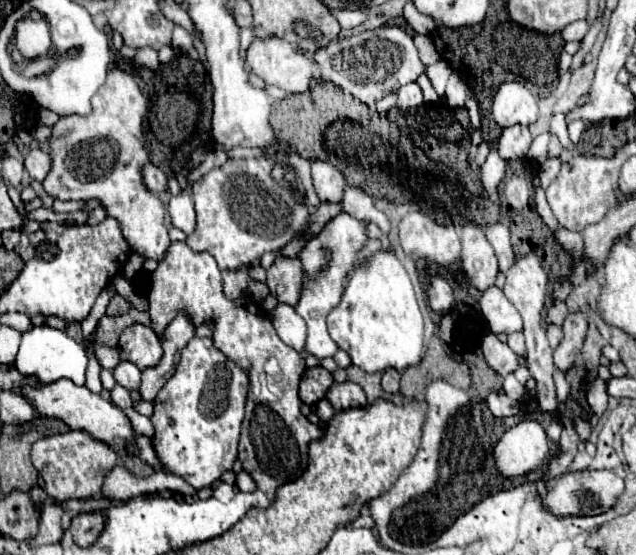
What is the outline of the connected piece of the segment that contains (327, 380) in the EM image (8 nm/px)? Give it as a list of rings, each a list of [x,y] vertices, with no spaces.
[[[316,365],[306,369],[306,379],[300,383],[300,399],[306,405],[316,405],[320,399],[324,399],[328,387],[334,383],[332,373],[326,371],[324,367]]]

